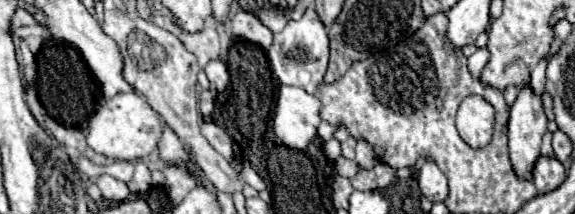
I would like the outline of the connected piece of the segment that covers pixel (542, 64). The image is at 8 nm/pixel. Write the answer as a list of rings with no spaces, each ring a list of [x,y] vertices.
[[[544,56],[532,70],[532,78],[530,78],[530,86],[534,92],[542,94],[544,92],[544,82],[546,82],[546,66],[548,66],[550,56]]]

